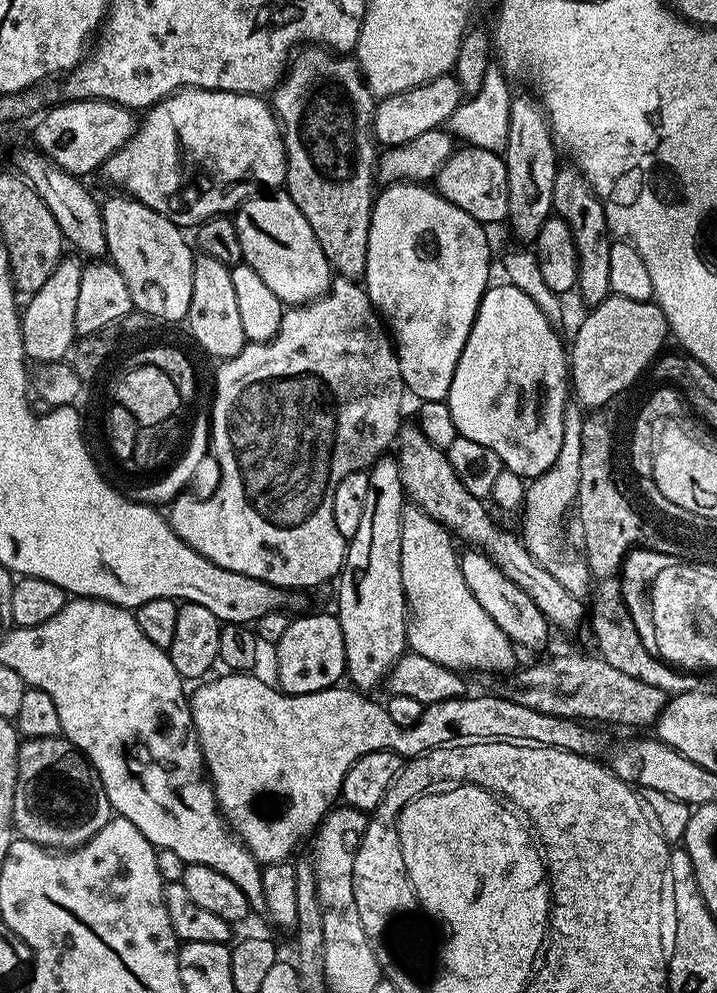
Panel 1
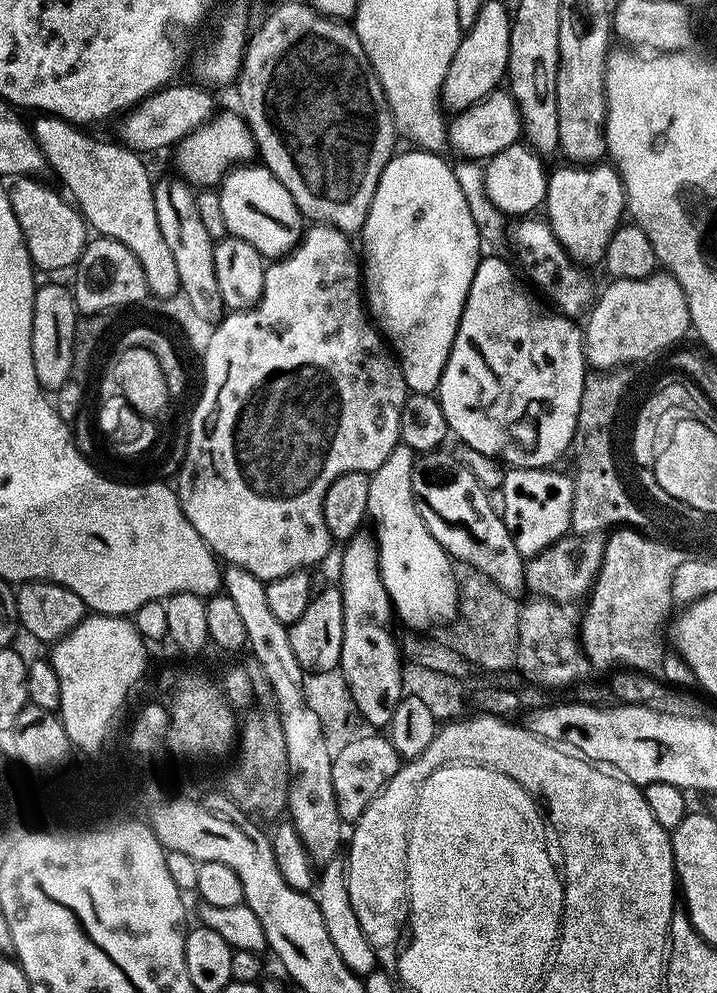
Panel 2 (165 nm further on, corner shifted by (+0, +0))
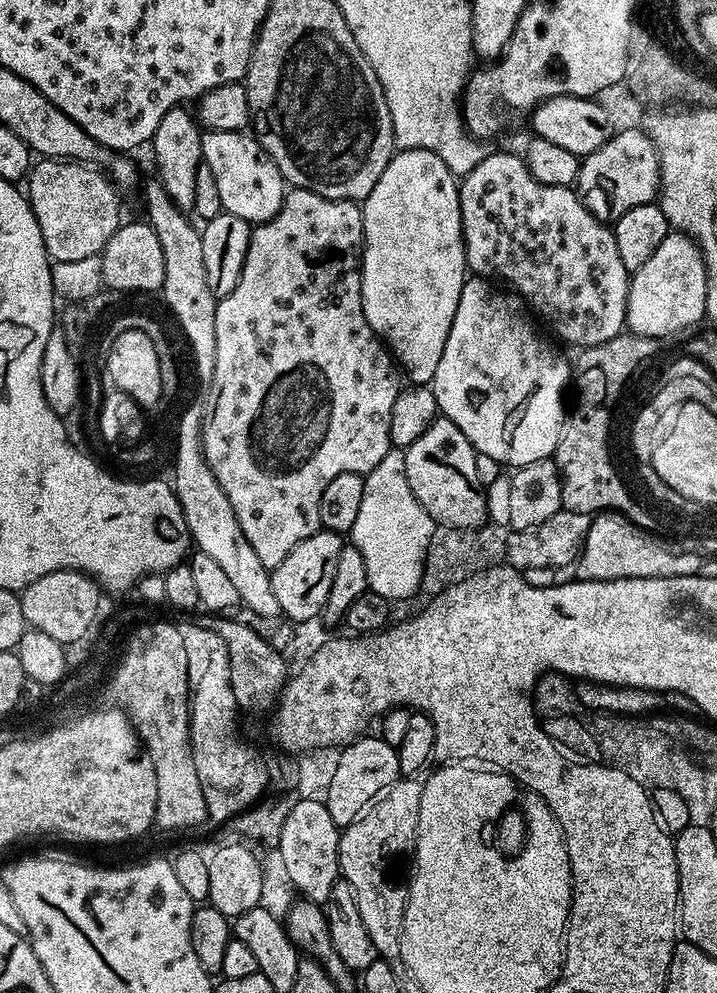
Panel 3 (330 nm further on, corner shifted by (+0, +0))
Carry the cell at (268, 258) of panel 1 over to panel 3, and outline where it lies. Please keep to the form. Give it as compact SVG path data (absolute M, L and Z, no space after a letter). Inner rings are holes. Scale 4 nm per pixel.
M205 131L202 135L203 163L210 166L214 173L214 179L218 181L218 195L222 197L222 206L225 212L234 214L238 218L247 220L255 226L272 220L277 214L284 201L286 181L284 175L278 170L278 166L262 150L262 146L256 140L255 135L243 132L213 132Z

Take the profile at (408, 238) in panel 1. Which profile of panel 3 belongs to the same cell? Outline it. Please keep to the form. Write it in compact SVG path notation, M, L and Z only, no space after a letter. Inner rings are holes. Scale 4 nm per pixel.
M428 148L397 151L386 170L382 170L382 178L374 182L374 190L370 190L362 202L362 211L364 255L360 277L362 310L366 314L366 322L384 341L399 371L411 383L431 385L434 370L438 370L438 362L442 362L442 350L446 350L446 338L450 334L450 326L458 310L458 298L466 279L457 177L453 176L445 162L438 159L438 154L430 154Z

